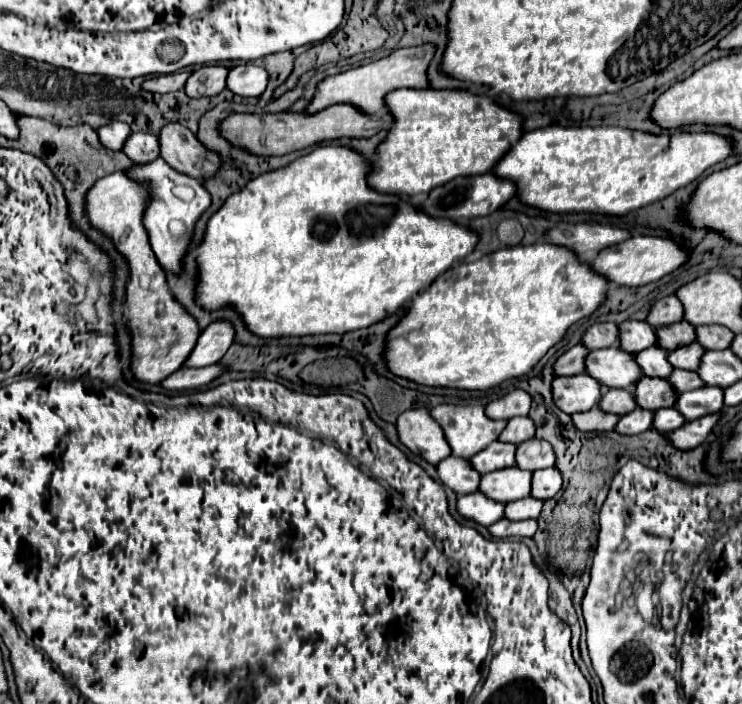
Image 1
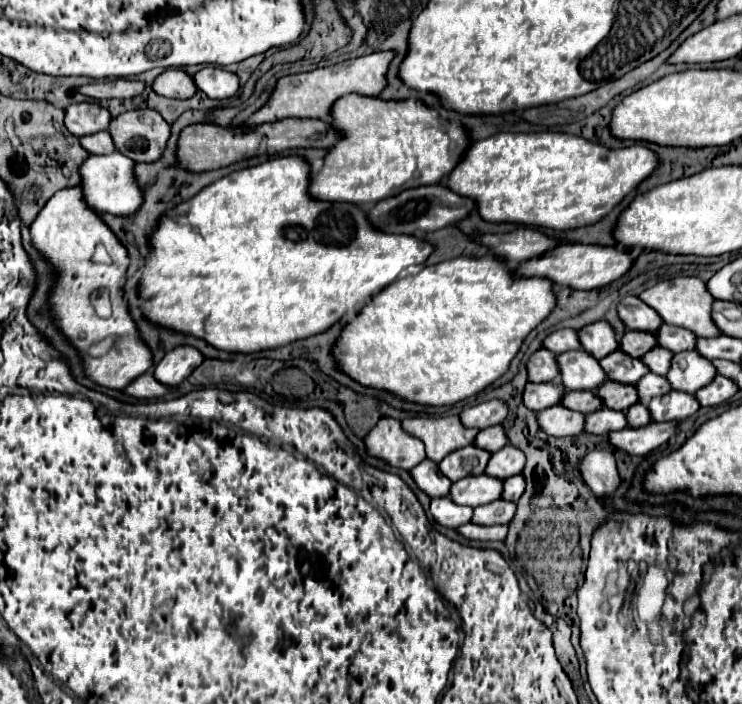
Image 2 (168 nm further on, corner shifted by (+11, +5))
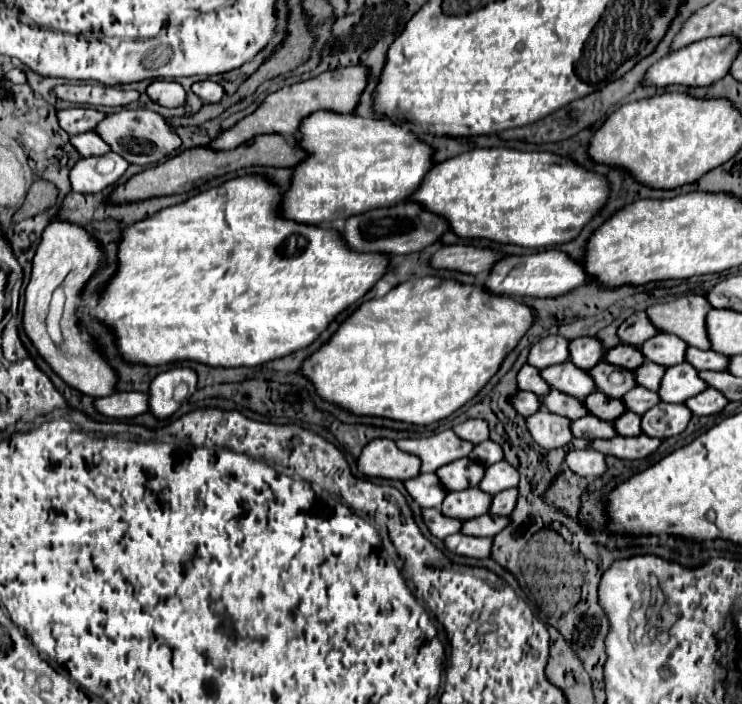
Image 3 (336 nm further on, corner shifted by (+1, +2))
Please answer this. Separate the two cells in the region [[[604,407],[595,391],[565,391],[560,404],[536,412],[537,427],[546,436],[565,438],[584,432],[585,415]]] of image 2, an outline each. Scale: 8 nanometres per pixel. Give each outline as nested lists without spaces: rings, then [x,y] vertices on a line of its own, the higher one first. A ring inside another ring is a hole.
[[[566,390],[563,396],[561,396],[559,405],[564,406],[569,410],[580,412],[584,416],[604,407],[600,399],[597,398],[595,391],[581,390]]]
[[[552,405],[536,412],[537,427],[546,436],[565,438],[581,435],[584,432],[585,416],[564,406]]]

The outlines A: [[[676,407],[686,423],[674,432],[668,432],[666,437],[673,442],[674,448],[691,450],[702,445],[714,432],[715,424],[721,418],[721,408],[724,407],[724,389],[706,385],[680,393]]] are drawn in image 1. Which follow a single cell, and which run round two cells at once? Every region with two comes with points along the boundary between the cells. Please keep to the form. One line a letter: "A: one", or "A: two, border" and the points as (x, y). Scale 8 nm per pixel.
A: two, border (720, 411), (707, 413), (696, 419), (686, 421)

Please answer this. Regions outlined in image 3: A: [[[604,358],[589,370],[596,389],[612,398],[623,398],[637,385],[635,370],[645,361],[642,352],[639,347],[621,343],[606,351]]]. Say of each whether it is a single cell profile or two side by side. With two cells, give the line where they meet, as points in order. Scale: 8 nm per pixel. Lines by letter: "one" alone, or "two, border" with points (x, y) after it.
A: two, border (604, 361), (619, 366), (634, 371)

